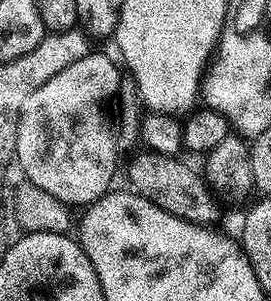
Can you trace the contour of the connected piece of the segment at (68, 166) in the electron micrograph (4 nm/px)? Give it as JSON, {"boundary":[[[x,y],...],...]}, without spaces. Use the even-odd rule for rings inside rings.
{"boundary":[[[97,50],[90,51],[88,56],[79,58],[79,62],[71,62],[67,70],[59,70],[59,74],[47,78],[47,82],[43,82],[27,102],[23,102],[23,110],[19,114],[16,167],[25,171],[24,179],[28,183],[39,186],[39,190],[47,190],[47,194],[59,198],[67,206],[94,204],[114,187],[113,175],[117,172],[119,149],[114,125],[113,128],[109,125],[109,112],[105,109],[105,103],[116,97],[123,75],[118,61],[114,60]]]}

